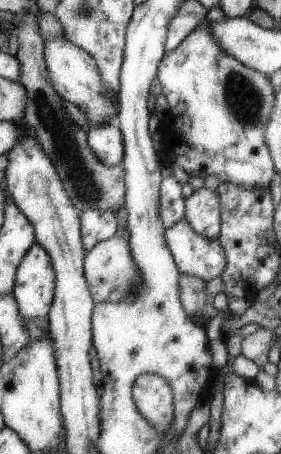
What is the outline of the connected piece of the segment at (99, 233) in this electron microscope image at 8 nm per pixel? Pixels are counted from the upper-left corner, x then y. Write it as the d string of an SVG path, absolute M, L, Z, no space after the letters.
M87 209L82 212L83 244L86 251L90 251L96 243L114 237L118 232L116 213L107 209Z

